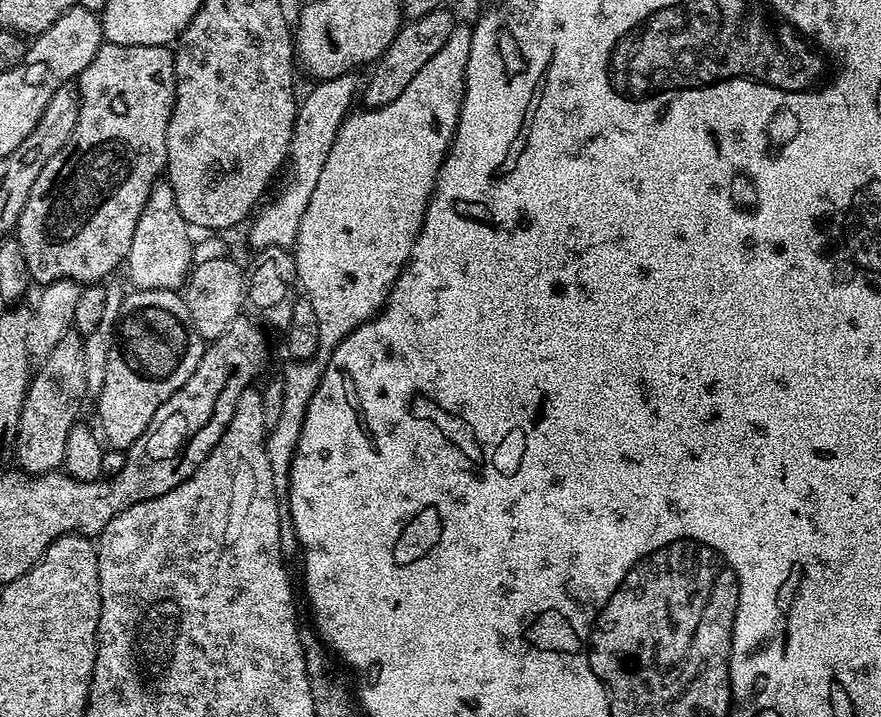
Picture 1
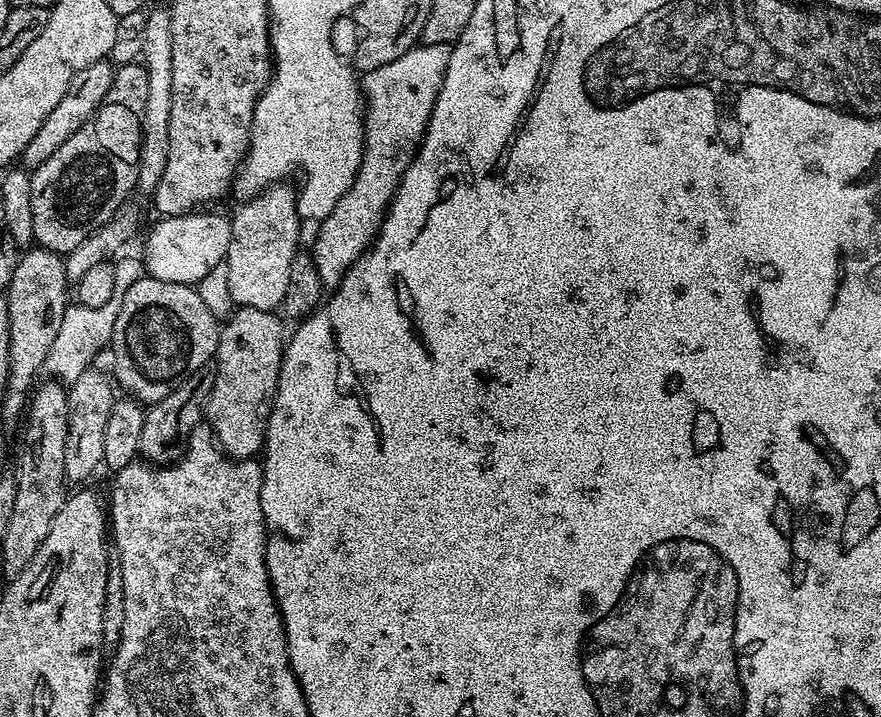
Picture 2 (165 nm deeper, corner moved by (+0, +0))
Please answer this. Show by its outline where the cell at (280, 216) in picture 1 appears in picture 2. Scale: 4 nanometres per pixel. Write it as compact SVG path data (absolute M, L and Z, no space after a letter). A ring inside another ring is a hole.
M288 182L271 184L252 199L243 201L236 213L231 213L232 233L226 263L230 270L230 298L233 305L271 312L279 309L284 303L286 282L290 282L290 266L296 259L298 251L296 243L300 240L300 227L302 227L302 221L296 209L297 189L291 188L290 185L291 183Z

